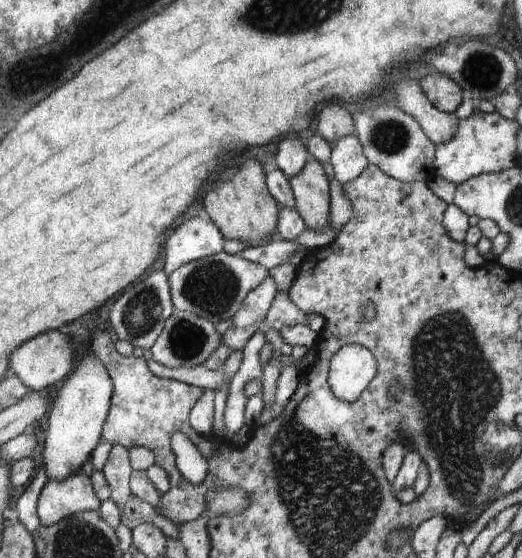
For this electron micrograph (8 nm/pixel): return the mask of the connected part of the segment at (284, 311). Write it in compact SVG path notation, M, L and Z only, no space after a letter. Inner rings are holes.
M278 292L258 330L265 333L270 329L280 331L288 326L307 324L306 314L293 304L288 292Z

